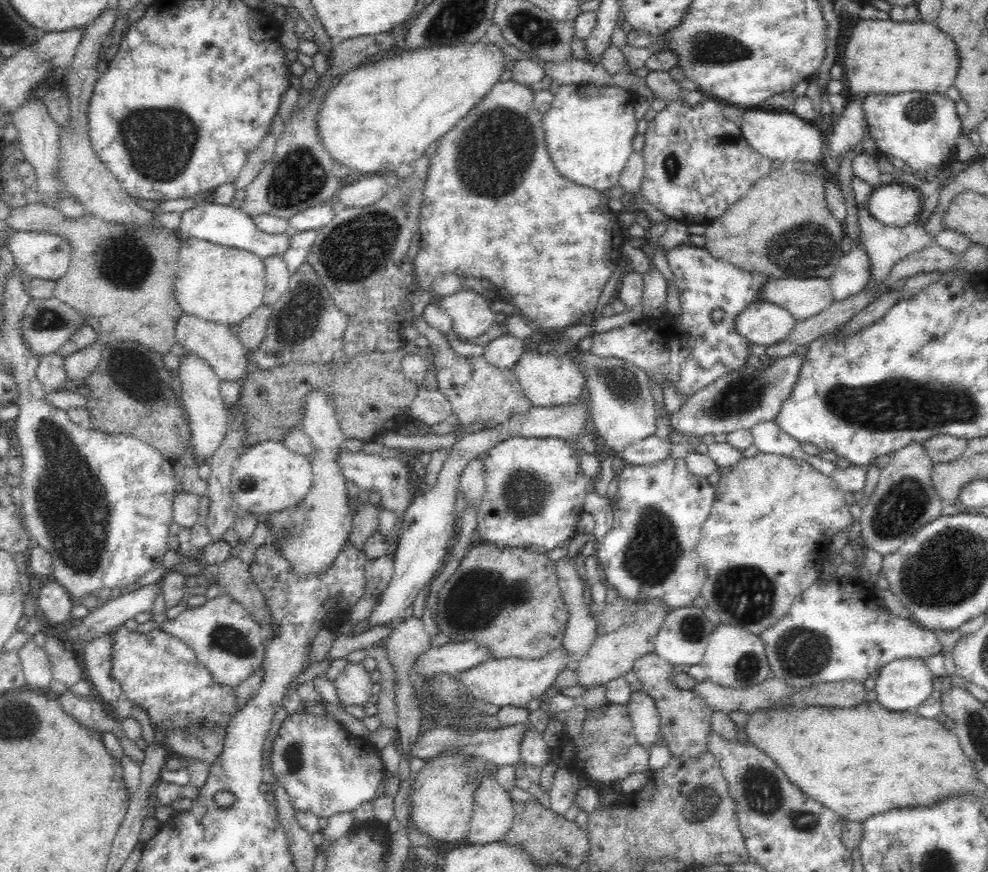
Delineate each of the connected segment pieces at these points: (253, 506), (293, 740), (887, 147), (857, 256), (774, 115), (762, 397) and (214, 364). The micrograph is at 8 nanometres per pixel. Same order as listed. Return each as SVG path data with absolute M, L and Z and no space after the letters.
M264 440L250 446L238 458L231 475L230 488L233 501L245 512L267 515L298 505L313 484L311 462L291 452L278 441Z
M294 713L285 718L272 743L271 772L276 782L282 783L282 787L286 789L288 800L294 808L328 818L338 812L352 812L362 802L371 801L379 794L388 772L384 769L378 752L379 749L368 737L353 735L328 713Z
M904 92L866 96L862 109L869 135L880 152L877 158L900 158L919 176L942 166L956 166L956 138L961 134L961 119L954 104L945 94Z
M853 244L848 254L843 254L830 281L832 298L838 302L858 294L870 280L870 261L862 245Z
M760 108L744 109L739 127L748 144L756 152L770 161L780 161L785 165L785 169L790 168L796 162L811 162L823 165L826 146L820 128L817 123L805 121L793 112L765 111Z
M792 353L784 358L774 359L768 364L749 361L740 368L734 368L704 388L688 396L687 401L678 408L678 412L668 416L674 431L698 438L704 435L721 435L736 430L751 431L754 426L766 421L774 421L782 404L790 396L796 384L804 362L804 354Z
M182 312L178 316L178 322L176 322L174 330L175 341L181 344L186 351L204 359L218 375L218 378L221 378L222 382L224 380L240 381L240 378L243 378L244 374L248 372L247 352L240 344L239 338L231 331L230 326L208 322L197 316Z

